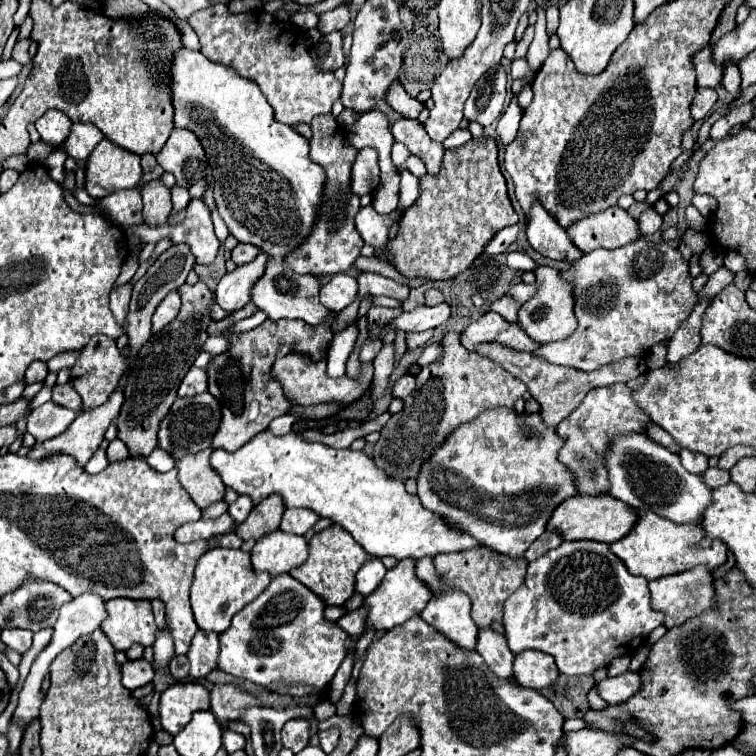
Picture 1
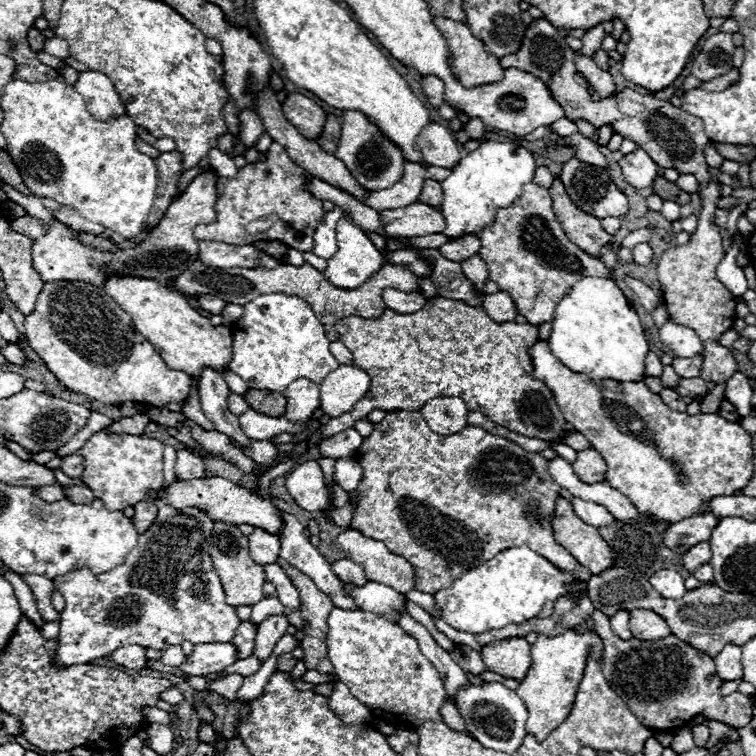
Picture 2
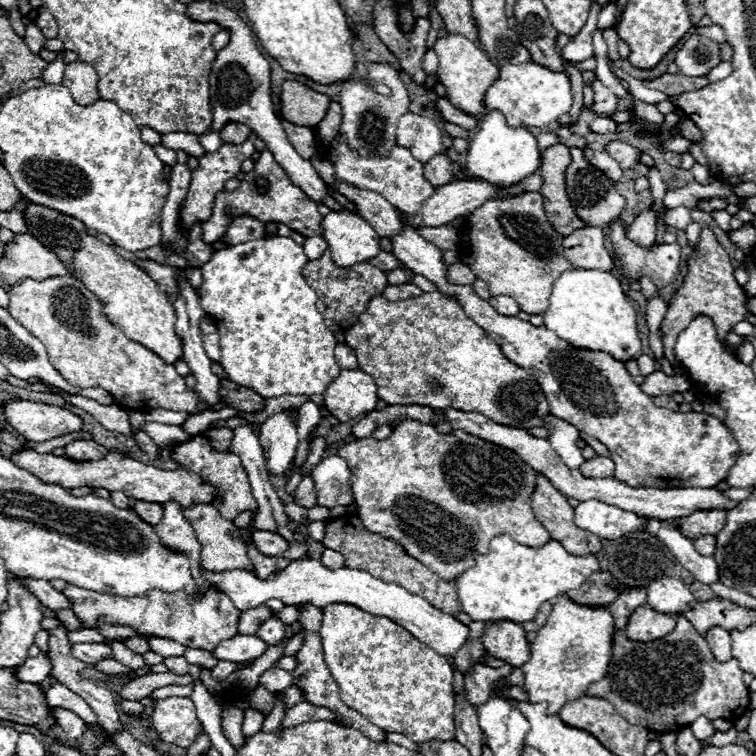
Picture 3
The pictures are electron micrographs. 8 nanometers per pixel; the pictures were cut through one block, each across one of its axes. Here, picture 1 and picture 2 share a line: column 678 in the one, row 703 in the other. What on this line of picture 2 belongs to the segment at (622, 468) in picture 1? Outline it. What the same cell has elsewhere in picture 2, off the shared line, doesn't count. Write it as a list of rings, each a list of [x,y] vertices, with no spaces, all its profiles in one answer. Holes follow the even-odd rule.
[[[486,682],[482,686],[470,684],[458,692],[456,704],[460,716],[466,722],[466,728],[474,734],[476,740],[480,740],[480,744],[484,744],[484,748],[496,748],[498,752],[508,752],[508,754],[514,754],[520,748],[526,736],[528,710],[524,702],[516,696],[516,692],[508,690],[500,682]]]

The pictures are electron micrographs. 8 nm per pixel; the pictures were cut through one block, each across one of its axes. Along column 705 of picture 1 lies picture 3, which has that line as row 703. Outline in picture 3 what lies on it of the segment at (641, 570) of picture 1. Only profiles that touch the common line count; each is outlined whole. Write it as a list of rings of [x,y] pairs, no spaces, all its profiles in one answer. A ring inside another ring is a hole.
[[[566,596],[554,598],[554,610],[544,628],[540,628],[530,642],[530,660],[522,666],[522,688],[526,690],[528,700],[532,704],[546,702],[548,714],[558,714],[566,702],[584,696],[588,684],[602,680],[608,672],[612,630],[614,622],[608,608],[578,606]]]

